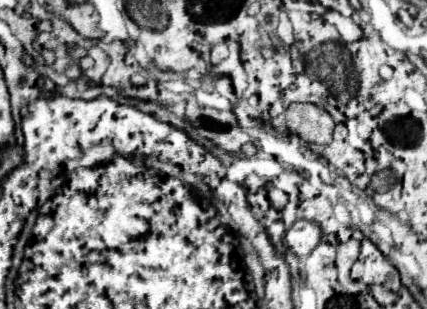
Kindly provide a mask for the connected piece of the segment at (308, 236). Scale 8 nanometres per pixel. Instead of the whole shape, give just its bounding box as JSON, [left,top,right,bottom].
[284,221,322,257]

